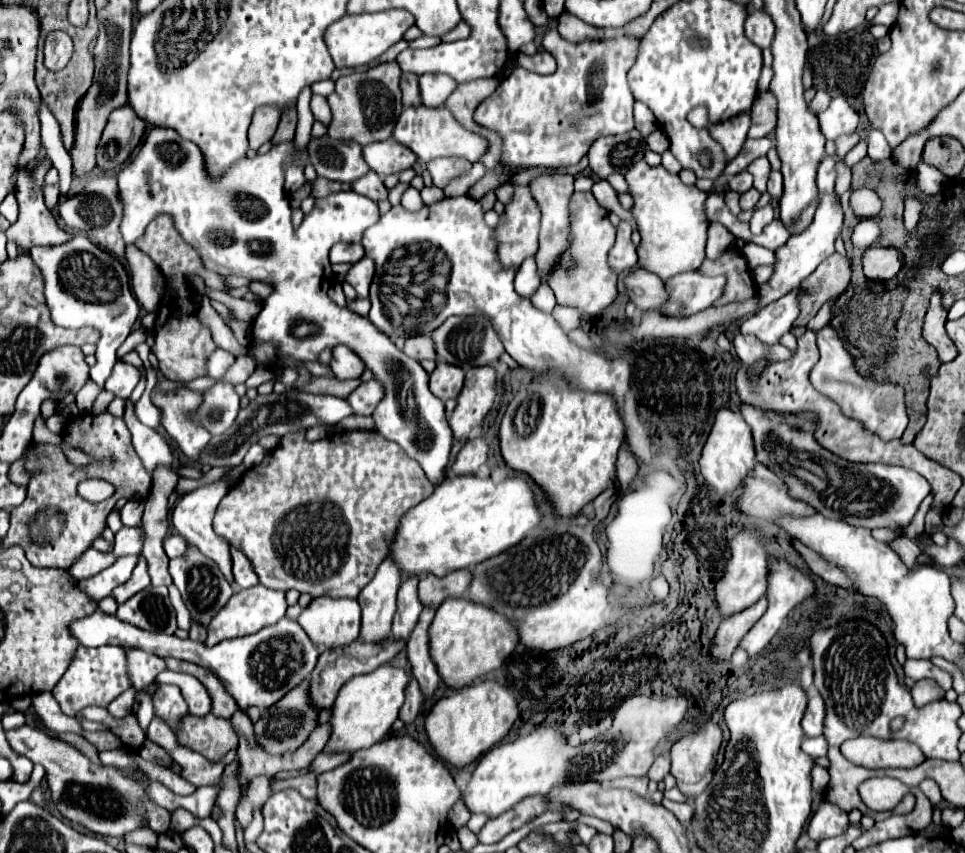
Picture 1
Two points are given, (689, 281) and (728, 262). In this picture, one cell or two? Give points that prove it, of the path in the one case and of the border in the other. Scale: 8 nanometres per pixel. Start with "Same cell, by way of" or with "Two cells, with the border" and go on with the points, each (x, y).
Two cells, with the border (700, 269), (701, 273), (704, 273), (706, 276), (724, 275), (727, 278), (724, 294), (721, 295), (721, 298), (713, 306)

